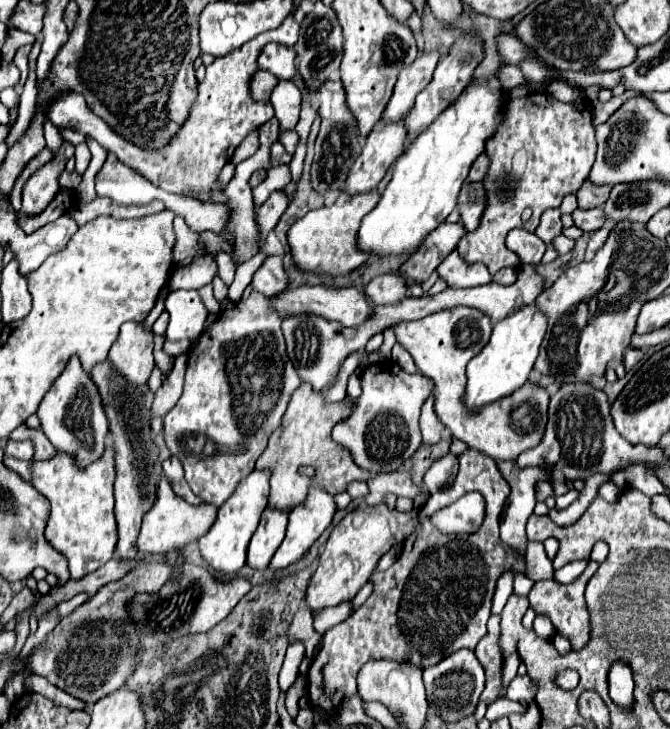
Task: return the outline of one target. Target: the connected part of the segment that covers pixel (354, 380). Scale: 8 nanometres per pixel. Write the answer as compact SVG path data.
M354 372L354 374L350 376L350 380L348 380L348 396L356 402L358 396L360 396L360 392L362 392L362 386L360 386L360 372Z

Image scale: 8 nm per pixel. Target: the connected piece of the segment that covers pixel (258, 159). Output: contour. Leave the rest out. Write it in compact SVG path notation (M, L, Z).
M272 118L270 122L266 122L264 126L260 126L260 148L248 160L240 162L236 166L236 174L230 180L230 184L224 188L224 194L228 196L228 206L232 210L232 226L228 226L230 232L236 234L236 258L240 258L240 262L246 262L248 258L252 258L254 254L258 254L256 246L252 246L252 242L256 242L256 222L254 222L254 202L252 202L252 192L250 192L250 173L255 169L270 168L270 147L278 139L278 120Z

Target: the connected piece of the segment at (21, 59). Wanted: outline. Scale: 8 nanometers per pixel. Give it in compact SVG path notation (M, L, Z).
M20 46L18 52L16 52L16 56L14 56L14 64L16 64L18 70L20 70L20 80L14 89L19 94L21 94L28 77L28 54L30 54L30 46Z

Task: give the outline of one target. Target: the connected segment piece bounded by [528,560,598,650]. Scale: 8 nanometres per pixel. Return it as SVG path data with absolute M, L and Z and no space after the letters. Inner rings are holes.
M590 560L586 570L580 574L580 578L576 578L576 582L570 584L558 584L554 580L542 580L536 582L528 594L530 598L530 606L536 610L536 614L546 614L550 616L554 628L564 634L566 638L570 638L572 642L572 650L582 650L588 640L590 640L590 614L586 608L586 600L584 600L584 588L588 584L588 580L592 578L592 574L598 570L598 562Z

